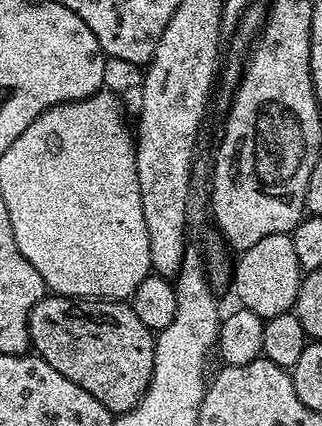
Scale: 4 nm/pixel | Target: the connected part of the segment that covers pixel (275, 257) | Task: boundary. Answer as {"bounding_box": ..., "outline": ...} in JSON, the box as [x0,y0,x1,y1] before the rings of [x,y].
{"bounding_box":[234,233,304,319],"outline":[[[290,233],[268,235],[260,239],[260,243],[252,243],[252,247],[241,250],[239,257],[242,258],[234,265],[234,293],[241,308],[250,309],[264,319],[295,308],[303,292],[304,271],[300,267],[300,259],[296,259],[296,247],[292,247]]]}

